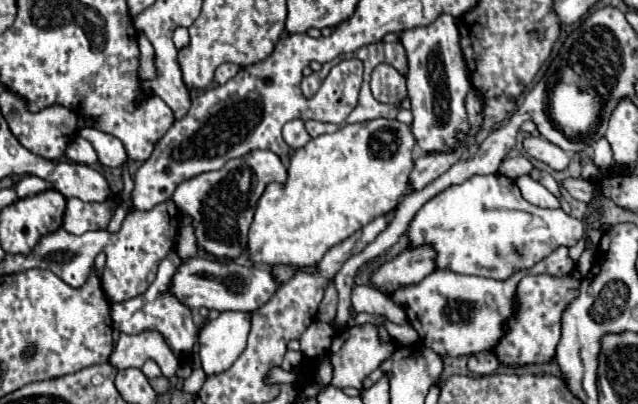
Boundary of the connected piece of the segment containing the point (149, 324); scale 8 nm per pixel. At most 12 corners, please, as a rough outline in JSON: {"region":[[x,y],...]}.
{"region":[[181,258],[159,262],[147,292],[111,304],[125,334],[157,330],[177,356],[191,354],[199,326],[169,280]]}

